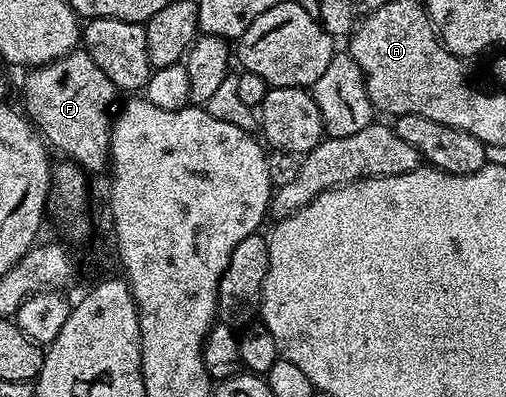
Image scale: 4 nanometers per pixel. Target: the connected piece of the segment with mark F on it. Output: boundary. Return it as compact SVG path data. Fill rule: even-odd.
M85 50L69 52L51 64L39 64L25 74L24 108L47 145L51 149L59 148L67 161L77 164L87 174L105 173L110 158L110 126L116 97L114 83L108 74L92 62Z

